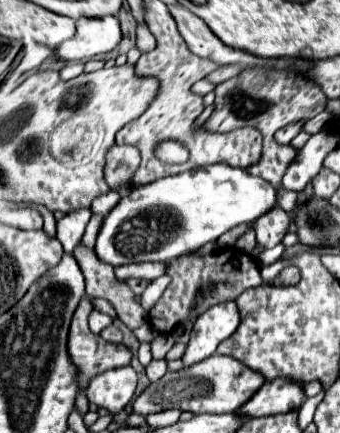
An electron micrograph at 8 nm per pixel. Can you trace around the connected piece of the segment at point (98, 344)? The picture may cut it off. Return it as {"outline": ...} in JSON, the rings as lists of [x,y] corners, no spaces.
{"outline":[[[83,297],[73,315],[69,329],[69,355],[79,369],[81,387],[85,387],[85,383],[93,375],[121,365],[129,365],[133,359],[133,353],[127,345],[105,343],[105,339],[89,331],[85,315],[89,315],[91,311],[93,311],[93,301],[89,297]]]}

